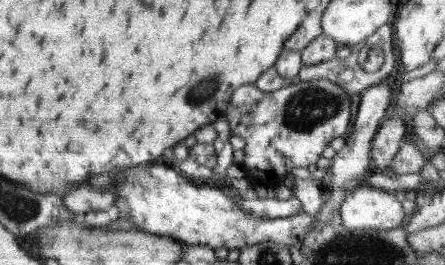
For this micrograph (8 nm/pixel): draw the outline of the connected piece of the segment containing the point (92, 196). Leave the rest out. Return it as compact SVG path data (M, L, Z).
M90 185L62 194L62 204L77 217L83 217L90 211L110 210L110 207L115 206L116 199L115 190L101 192Z

